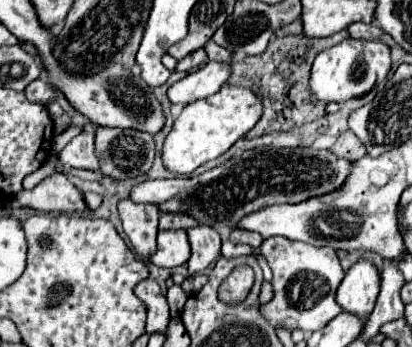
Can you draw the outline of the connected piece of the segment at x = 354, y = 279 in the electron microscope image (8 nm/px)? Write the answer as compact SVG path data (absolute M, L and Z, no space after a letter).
M358 261L346 271L346 277L336 291L336 301L342 311L366 319L376 305L378 289L380 275L376 267L370 261Z

